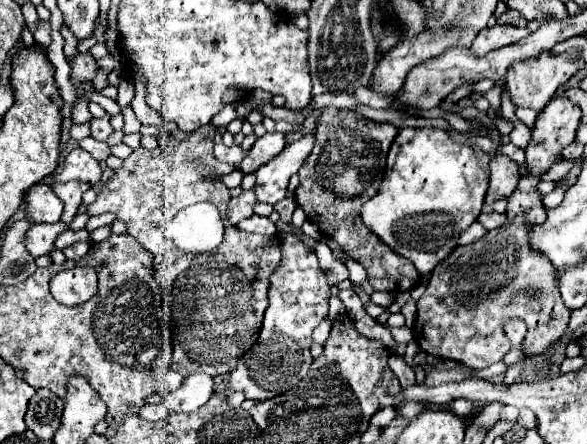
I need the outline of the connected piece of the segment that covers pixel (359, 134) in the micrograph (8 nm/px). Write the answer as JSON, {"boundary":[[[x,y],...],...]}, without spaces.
{"boundary":[[[325,107],[317,123],[317,143],[311,151],[311,161],[299,173],[301,185],[295,193],[297,205],[305,211],[307,219],[335,239],[343,251],[361,263],[367,271],[367,279],[375,291],[409,291],[419,285],[419,273],[409,259],[397,255],[387,247],[359,217],[359,211],[367,199],[371,199],[381,185],[385,159],[389,145],[397,135],[397,127],[389,123],[369,121],[347,113],[347,109]]]}

